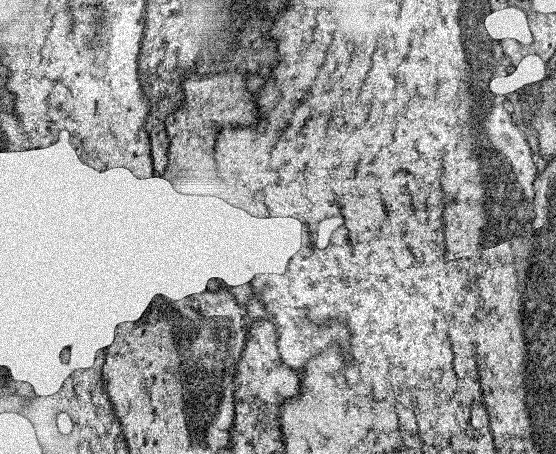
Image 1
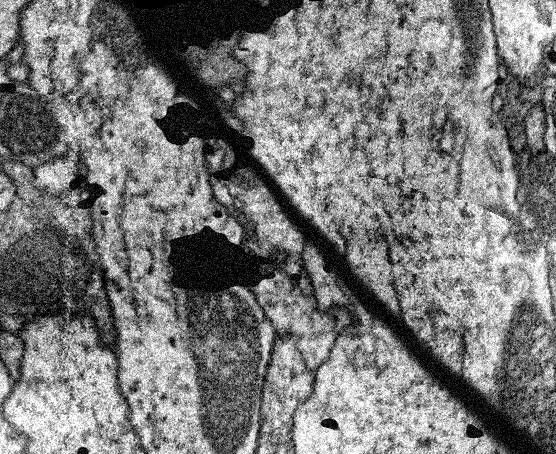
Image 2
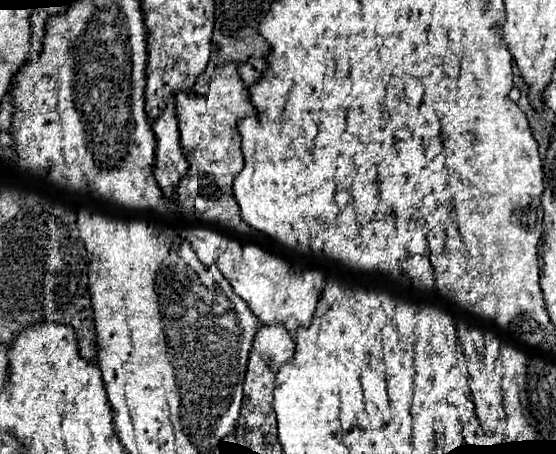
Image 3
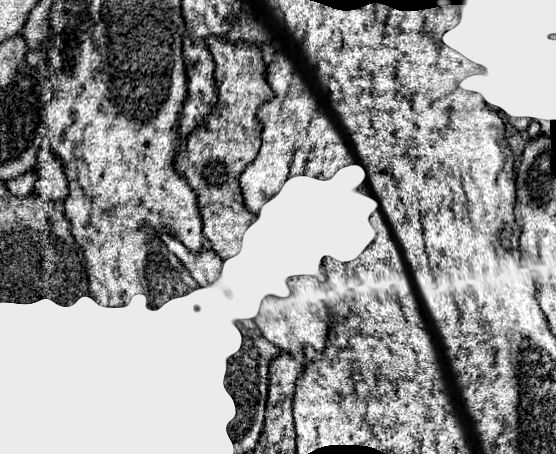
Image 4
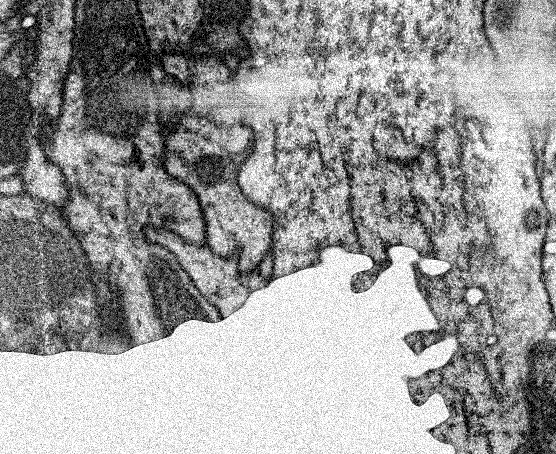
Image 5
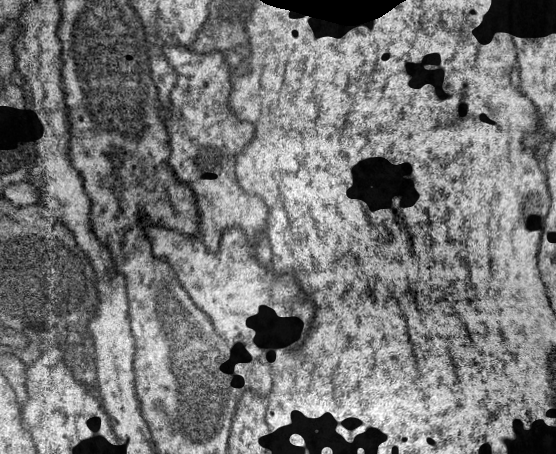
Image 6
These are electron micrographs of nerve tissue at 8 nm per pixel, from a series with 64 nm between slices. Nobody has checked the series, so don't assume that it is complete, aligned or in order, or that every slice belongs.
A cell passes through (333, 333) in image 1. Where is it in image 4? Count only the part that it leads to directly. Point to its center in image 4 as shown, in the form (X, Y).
(284, 317)

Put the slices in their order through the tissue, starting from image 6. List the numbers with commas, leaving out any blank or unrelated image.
6, 5, 4, 3, 2, 1

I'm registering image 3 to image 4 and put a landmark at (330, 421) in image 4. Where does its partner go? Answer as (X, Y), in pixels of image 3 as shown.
(313, 398)

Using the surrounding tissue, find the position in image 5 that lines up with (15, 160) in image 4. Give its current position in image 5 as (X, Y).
(5, 165)

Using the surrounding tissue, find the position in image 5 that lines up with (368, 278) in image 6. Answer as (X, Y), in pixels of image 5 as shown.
(366, 276)

